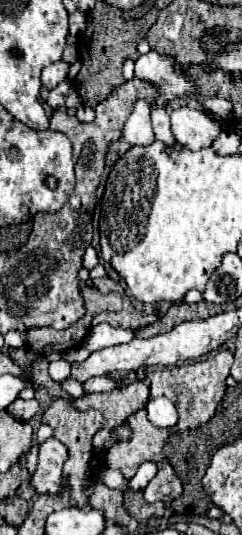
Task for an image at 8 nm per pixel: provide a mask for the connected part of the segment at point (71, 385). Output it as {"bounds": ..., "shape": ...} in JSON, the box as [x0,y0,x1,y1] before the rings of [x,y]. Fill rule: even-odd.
{"bounds":[61,378,84,399],"shape":[[[69,378],[64,383],[62,383],[61,386],[74,399],[77,399],[84,395],[82,383],[77,380]]]}

